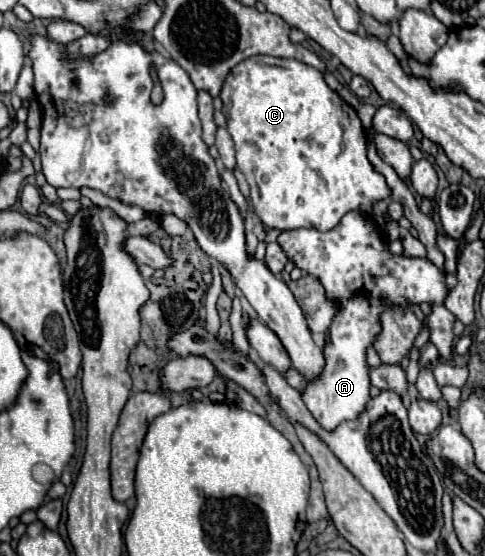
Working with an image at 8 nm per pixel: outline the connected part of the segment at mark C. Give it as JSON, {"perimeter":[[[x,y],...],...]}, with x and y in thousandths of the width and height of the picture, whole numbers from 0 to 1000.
{"perimeter":[[[522,101],[493,112],[464,140],[456,158],[468,234],[485,255],[489,302],[518,335],[518,367],[551,410],[682,414],[707,385],[744,378],[769,385],[769,363],[802,356],[794,320],[757,288],[757,255],[736,201],[687,165],[666,133],[616,108],[563,101]]]}

